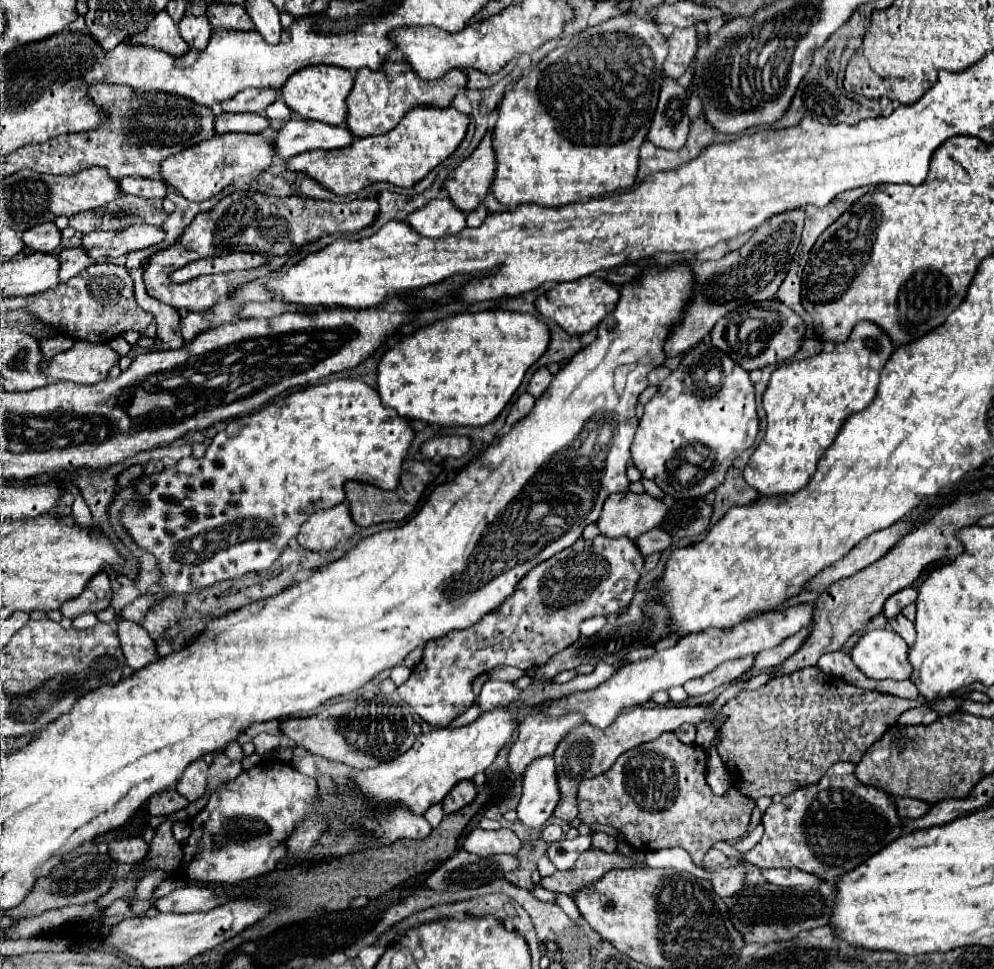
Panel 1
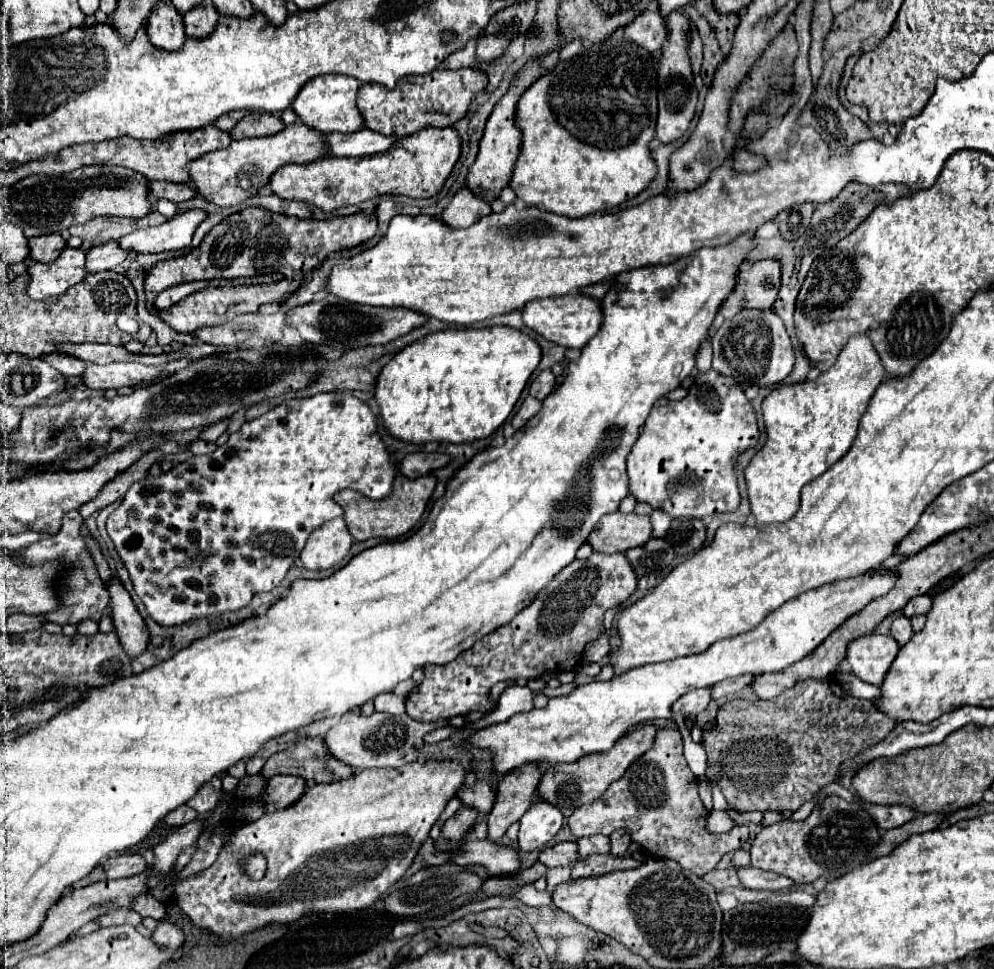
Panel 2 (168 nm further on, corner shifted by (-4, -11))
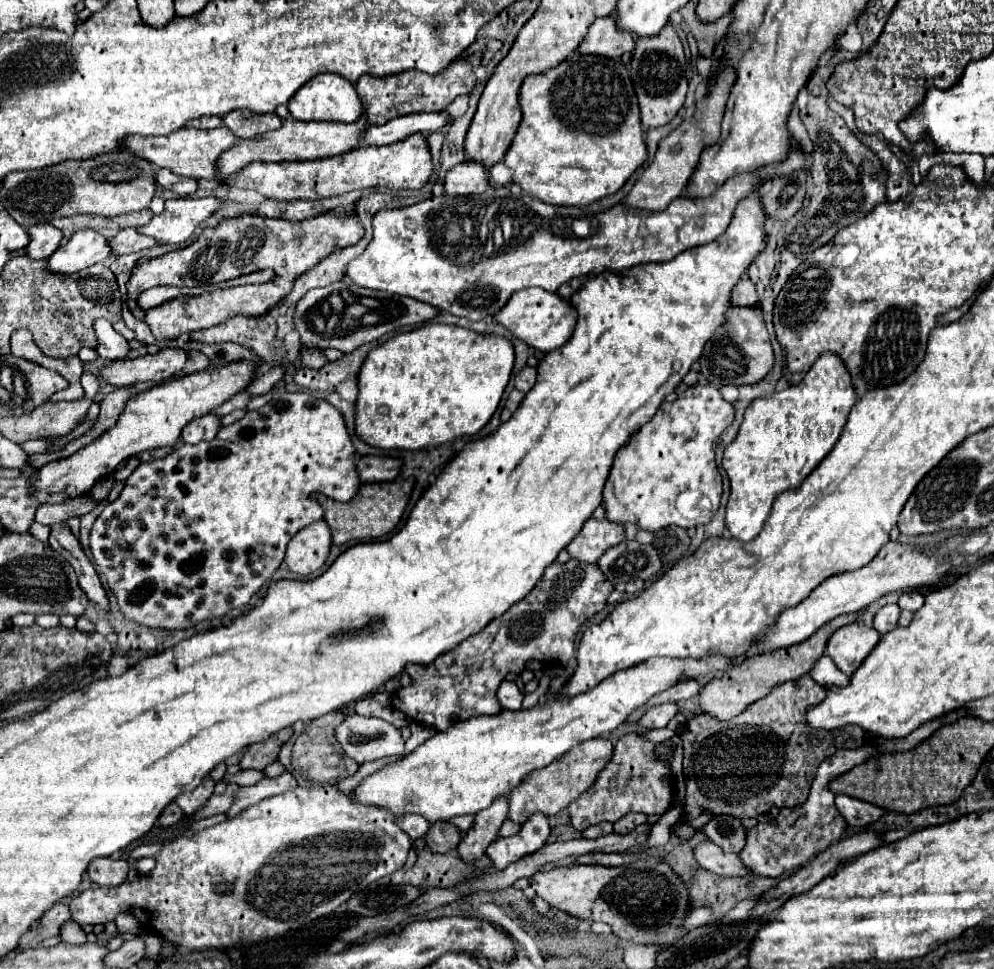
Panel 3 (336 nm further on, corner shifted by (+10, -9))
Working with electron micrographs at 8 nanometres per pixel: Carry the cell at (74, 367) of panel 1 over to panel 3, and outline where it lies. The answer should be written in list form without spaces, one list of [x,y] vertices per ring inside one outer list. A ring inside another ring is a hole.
[[[162,348],[158,354],[146,354],[134,360],[116,360],[110,366],[102,368],[100,378],[110,382],[112,386],[132,386],[138,382],[164,382],[176,374],[182,372],[184,364],[188,360],[188,352],[182,348]]]

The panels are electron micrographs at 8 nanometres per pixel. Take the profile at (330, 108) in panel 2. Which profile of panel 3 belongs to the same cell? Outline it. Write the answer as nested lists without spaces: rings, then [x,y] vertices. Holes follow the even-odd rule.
[[[320,74],[314,76],[312,80],[308,80],[308,84],[304,84],[304,88],[300,88],[300,92],[296,92],[296,96],[292,96],[292,100],[288,102],[290,114],[294,120],[336,120],[336,122],[354,122],[362,116],[364,108],[362,108],[362,100],[356,94],[356,88],[352,82],[348,82],[346,78],[342,78],[340,74]]]

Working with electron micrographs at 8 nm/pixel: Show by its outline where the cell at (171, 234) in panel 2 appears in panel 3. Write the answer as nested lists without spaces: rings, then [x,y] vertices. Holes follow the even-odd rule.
[[[174,198],[166,200],[162,214],[154,216],[150,224],[140,230],[146,236],[154,236],[162,244],[186,242],[198,224],[208,220],[218,208],[222,208],[220,198]]]

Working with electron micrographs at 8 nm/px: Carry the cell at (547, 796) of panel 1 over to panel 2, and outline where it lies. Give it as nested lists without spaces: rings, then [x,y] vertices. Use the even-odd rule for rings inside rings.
[[[534,802],[526,814],[520,818],[520,834],[518,834],[518,846],[524,852],[542,850],[560,830],[564,816],[556,806],[550,806],[548,802]]]

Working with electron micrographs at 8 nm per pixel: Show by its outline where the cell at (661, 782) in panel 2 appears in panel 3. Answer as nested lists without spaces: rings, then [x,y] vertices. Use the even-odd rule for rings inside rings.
[[[626,734],[614,746],[614,756],[610,764],[598,774],[596,782],[582,792],[570,806],[570,822],[576,830],[586,830],[598,822],[616,822],[628,812],[644,814],[664,814],[672,804],[672,778],[668,764],[654,756],[654,742],[644,740],[640,734]]]

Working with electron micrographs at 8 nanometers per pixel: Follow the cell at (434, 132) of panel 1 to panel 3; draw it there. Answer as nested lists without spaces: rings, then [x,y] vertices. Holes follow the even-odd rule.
[[[422,134],[408,136],[400,144],[390,146],[360,146],[352,152],[320,158],[320,160],[304,160],[304,162],[252,162],[246,168],[232,174],[224,184],[236,188],[252,188],[262,196],[276,200],[276,202],[290,202],[290,200],[322,200],[338,194],[346,194],[352,190],[362,188],[422,188],[432,174],[432,158]]]

